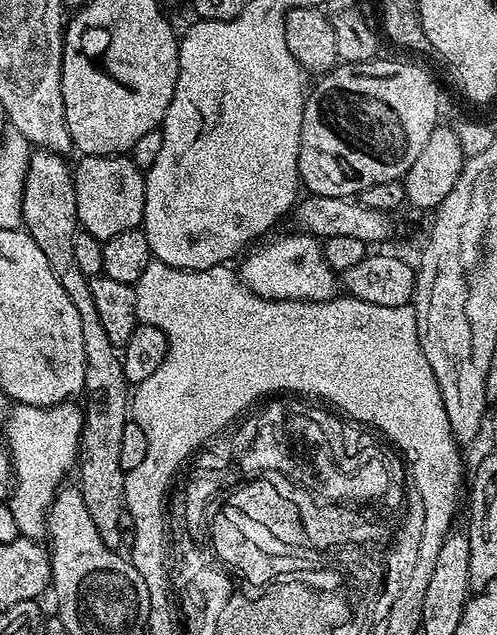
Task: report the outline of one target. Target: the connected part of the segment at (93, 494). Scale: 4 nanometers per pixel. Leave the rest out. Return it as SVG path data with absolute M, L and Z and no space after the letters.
M36 149L29 156L28 170L24 180L24 194L22 195L22 228L25 233L38 243L42 255L46 255L46 263L50 263L50 271L58 275L58 283L62 283L62 291L70 295L70 303L78 311L78 319L82 319L82 348L86 351L86 379L84 380L83 396L88 402L83 402L84 430L80 433L80 456L78 458L78 473L80 481L78 488L82 499L86 499L86 511L90 511L90 519L94 519L94 527L98 527L98 535L102 535L102 543L114 550L120 549L120 532L118 519L122 519L124 508L124 468L122 467L121 448L122 431L130 419L130 384L123 373L121 350L114 343L110 343L106 331L102 328L102 319L98 319L98 307L94 307L94 295L90 279L78 271L78 263L74 259L74 235L78 231L76 219L76 182L74 169L67 165L65 158L58 153L51 153L45 149Z

